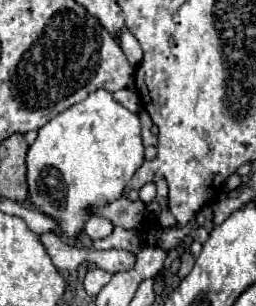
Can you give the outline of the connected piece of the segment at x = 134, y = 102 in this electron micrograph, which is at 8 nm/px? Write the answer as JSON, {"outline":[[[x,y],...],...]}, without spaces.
{"outline":[[[117,90],[115,94],[115,100],[121,102],[125,108],[131,110],[131,112],[138,113],[139,110],[139,96],[133,92],[133,90]]]}

